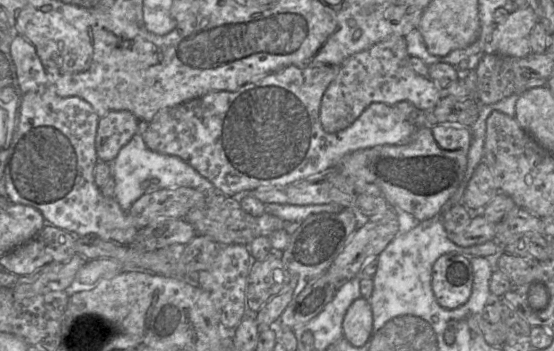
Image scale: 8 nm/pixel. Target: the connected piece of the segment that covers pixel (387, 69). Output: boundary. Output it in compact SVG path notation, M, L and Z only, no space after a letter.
M391 37L347 58L326 88L320 103L319 119L325 132L336 133L350 126L372 103L390 106L406 101L420 112L431 111L444 95L444 91L429 77L417 74L408 62L405 37Z

